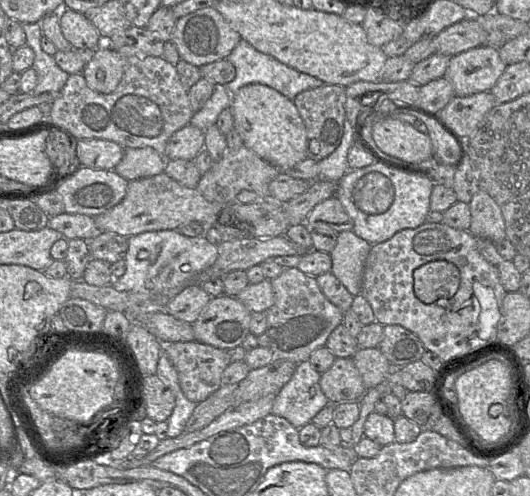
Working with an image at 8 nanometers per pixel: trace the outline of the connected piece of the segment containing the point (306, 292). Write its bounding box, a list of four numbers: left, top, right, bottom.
[265,267,344,364]

